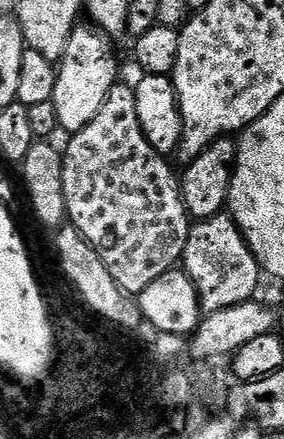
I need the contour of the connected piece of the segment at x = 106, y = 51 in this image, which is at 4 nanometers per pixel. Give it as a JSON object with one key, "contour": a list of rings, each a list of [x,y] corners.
{"contour":[[[77,25],[69,37],[69,45],[65,45],[63,58],[57,64],[57,89],[53,89],[51,104],[57,109],[59,131],[74,133],[85,129],[97,113],[101,113],[101,105],[109,97],[115,84],[120,82],[119,59],[115,56],[115,47],[110,38],[94,25]]]}

